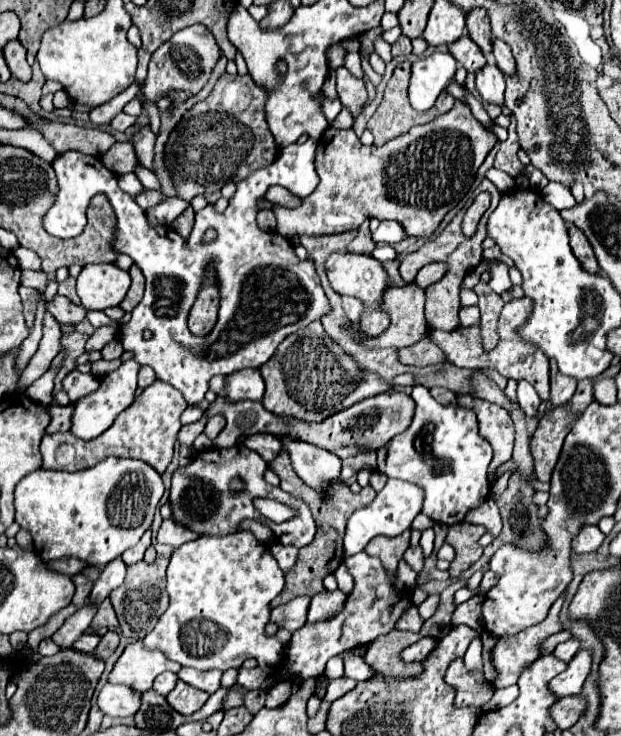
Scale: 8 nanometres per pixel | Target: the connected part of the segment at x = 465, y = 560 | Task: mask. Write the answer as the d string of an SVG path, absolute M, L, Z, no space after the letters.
M469 522L449 526L445 542L449 542L457 552L457 556L455 556L455 560L451 562L451 568L449 568L451 580L459 578L465 570L471 568L471 564L475 564L481 558L483 548L479 546L479 538L485 532L487 530L483 526L475 526L475 524L469 524Z

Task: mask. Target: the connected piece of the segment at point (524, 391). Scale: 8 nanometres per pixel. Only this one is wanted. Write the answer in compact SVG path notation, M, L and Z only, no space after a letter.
M519 380L517 402L519 402L519 406L523 408L523 412L525 412L529 418L535 418L535 416L537 416L537 412L539 412L539 404L541 404L541 398L539 398L539 394L535 392L535 388L533 388L529 382Z

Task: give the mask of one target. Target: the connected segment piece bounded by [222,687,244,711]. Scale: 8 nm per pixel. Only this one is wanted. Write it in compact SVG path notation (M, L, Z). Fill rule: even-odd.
M232 687L229 689L227 698L225 698L225 700L223 701L222 710L225 711L234 707L242 706L243 700L243 695Z

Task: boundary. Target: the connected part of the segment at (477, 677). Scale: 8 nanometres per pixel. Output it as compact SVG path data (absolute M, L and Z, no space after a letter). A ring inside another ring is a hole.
M457 658L447 668L449 684L456 690L454 704L457 707L475 706L481 708L493 698L493 686L483 678L483 674L467 672L463 660Z

